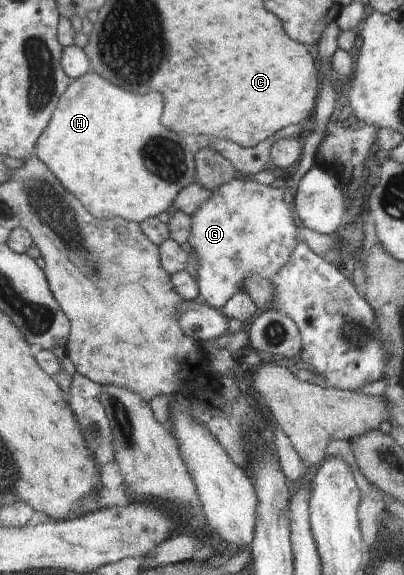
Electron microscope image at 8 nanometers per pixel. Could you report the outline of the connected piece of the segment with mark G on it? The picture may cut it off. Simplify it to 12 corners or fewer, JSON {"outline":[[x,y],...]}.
{"outline":[[250,176],[191,217],[201,301],[222,307],[295,253],[285,188]]}

